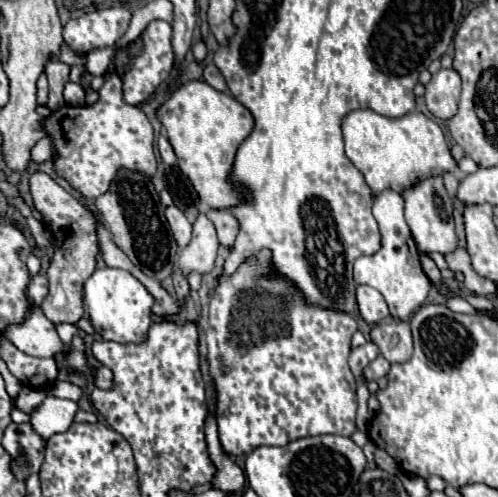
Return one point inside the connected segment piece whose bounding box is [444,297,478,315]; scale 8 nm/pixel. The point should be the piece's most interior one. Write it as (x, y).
(457, 304)

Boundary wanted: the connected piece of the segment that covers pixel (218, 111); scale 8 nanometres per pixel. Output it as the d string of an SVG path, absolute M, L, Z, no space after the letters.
M188 81L188 85L180 85L168 95L168 99L158 107L156 117L166 129L168 141L178 157L180 171L194 185L200 201L210 209L234 207L246 193L244 189L234 187L228 181L228 175L238 145L254 127L252 113L232 95L216 91L204 81Z

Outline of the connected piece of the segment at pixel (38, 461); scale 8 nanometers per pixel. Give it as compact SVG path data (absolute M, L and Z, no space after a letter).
M30 423L8 425L4 431L4 451L8 451L12 459L12 473L16 479L28 481L32 473L38 473L44 461L44 443Z

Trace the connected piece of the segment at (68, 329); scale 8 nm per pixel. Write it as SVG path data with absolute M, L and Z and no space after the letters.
M71 324L60 325L60 327L58 327L58 333L60 333L60 337L62 337L62 341L64 341L66 345L68 345L68 341L76 335L82 338L86 336L86 333L80 329L80 327Z

